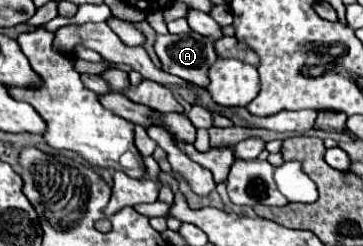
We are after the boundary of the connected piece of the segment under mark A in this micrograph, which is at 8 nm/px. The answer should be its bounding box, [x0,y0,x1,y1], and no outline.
[154,33,216,87]

